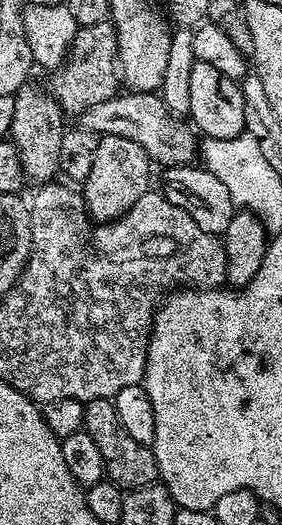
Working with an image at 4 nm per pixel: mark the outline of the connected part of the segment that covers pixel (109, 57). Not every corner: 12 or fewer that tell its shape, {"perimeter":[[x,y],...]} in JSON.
{"perimeter":[[78,28],[47,91],[65,114],[118,95],[117,32]]}

